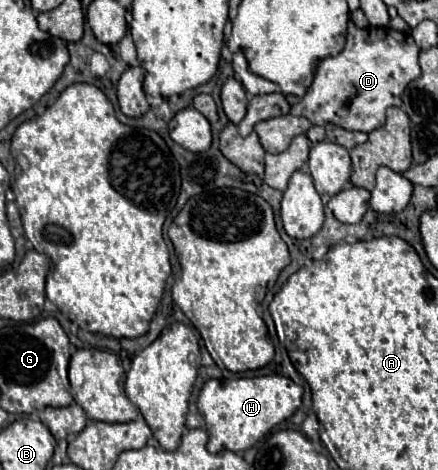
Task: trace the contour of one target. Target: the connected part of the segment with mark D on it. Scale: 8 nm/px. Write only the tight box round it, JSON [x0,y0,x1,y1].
[291,21,421,133]

